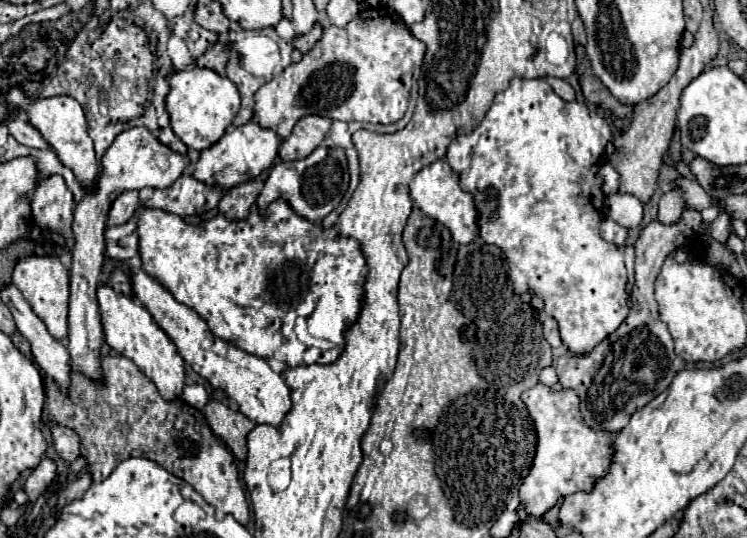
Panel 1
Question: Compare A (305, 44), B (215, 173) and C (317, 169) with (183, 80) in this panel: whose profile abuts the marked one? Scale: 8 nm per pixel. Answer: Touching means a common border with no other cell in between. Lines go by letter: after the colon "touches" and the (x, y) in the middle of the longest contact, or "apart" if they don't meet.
A: apart
B: touches (214, 143)
C: apart

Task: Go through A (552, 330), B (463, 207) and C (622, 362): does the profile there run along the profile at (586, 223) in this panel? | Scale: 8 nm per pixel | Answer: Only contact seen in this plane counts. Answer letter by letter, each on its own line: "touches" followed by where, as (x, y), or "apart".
A: touches (558, 328)
B: touches (466, 191)
C: touches (599, 341)

